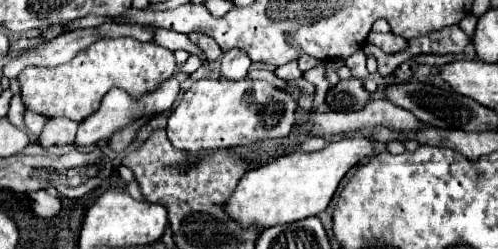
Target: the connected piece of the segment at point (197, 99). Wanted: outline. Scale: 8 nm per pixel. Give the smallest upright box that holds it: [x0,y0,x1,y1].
[167,81,297,151]

